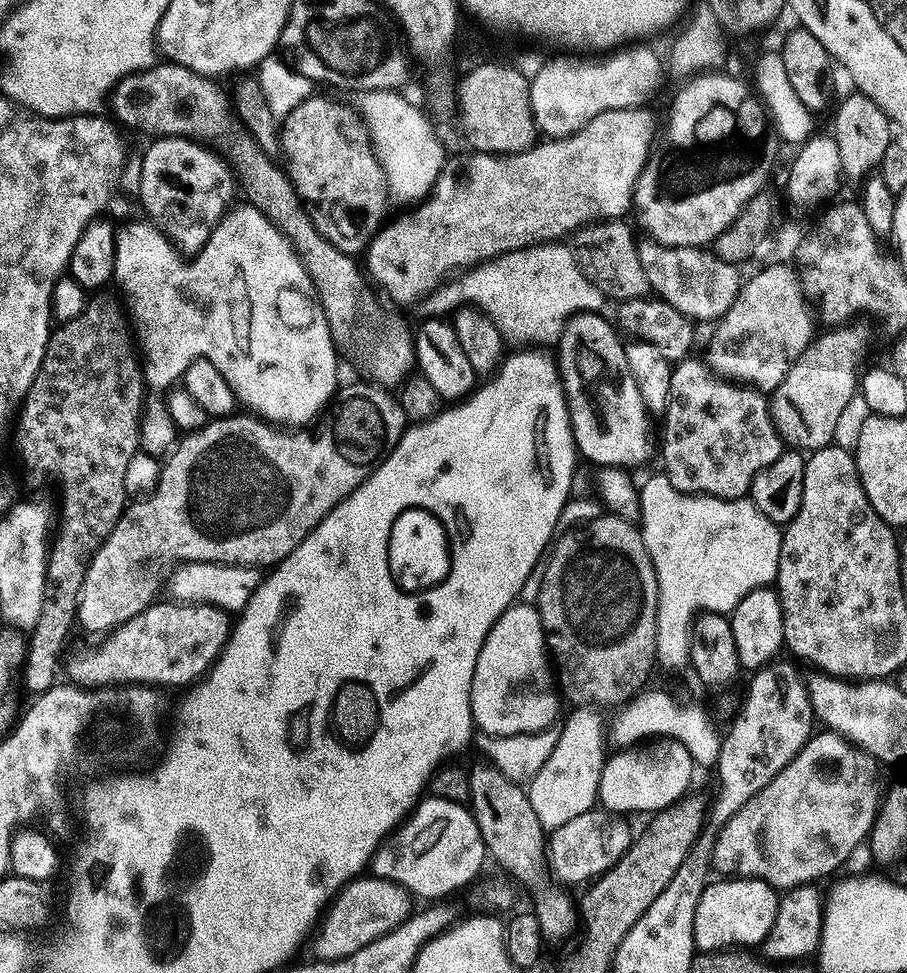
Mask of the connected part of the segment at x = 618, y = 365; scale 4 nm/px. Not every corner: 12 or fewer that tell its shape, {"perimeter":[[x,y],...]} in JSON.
{"perimeter":[[602,314],[558,345],[564,384],[634,384],[627,345]]}

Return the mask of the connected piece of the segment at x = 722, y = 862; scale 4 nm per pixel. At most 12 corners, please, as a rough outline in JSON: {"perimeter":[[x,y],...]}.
{"perimeter":[[838,732],[715,837],[724,878],[835,877],[880,813],[876,757]]}

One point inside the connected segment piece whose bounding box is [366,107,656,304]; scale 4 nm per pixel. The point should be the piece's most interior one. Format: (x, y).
(484, 206)

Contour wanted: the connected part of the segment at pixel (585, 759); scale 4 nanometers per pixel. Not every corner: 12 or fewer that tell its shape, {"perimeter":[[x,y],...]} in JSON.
{"perimeter":[[580,706],[527,789],[548,834],[593,811],[606,724]]}

